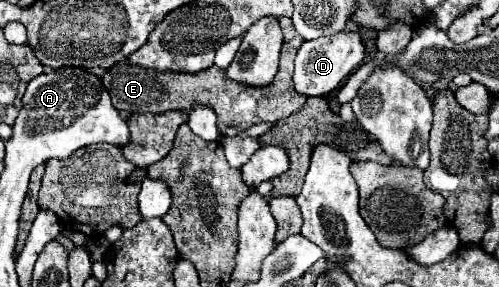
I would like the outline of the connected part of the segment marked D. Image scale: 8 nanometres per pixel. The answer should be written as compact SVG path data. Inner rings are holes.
M343 31L327 37L319 37L313 41L305 41L295 57L295 73L293 85L299 93L307 97L323 97L341 85L341 81L351 75L363 61L365 47L361 35L357 31Z

